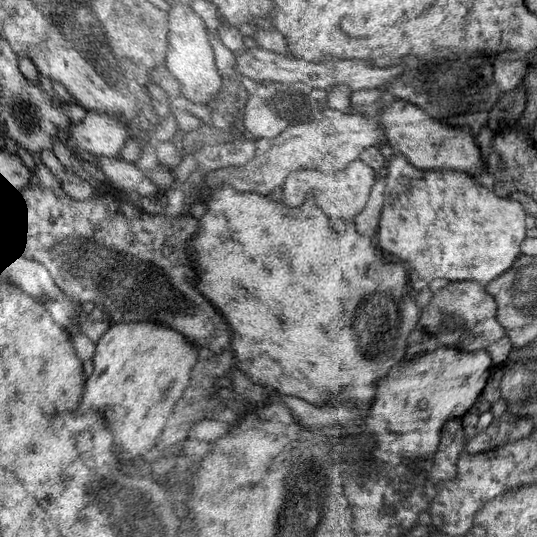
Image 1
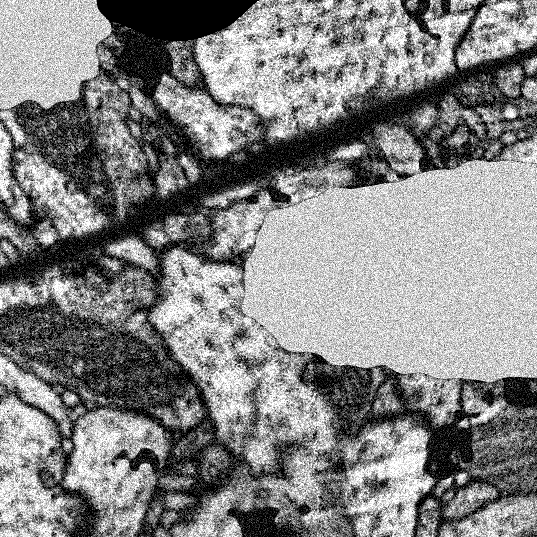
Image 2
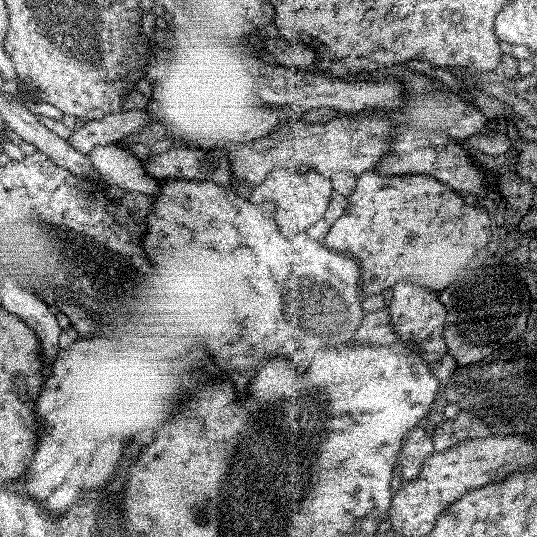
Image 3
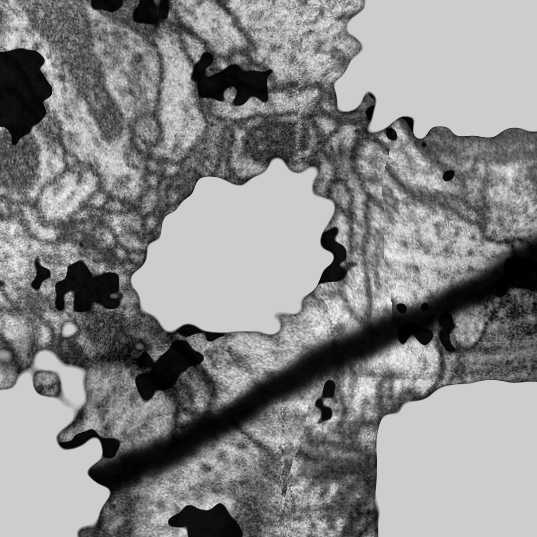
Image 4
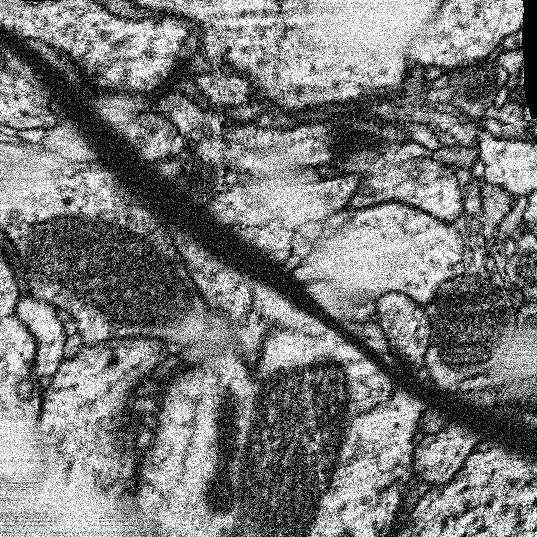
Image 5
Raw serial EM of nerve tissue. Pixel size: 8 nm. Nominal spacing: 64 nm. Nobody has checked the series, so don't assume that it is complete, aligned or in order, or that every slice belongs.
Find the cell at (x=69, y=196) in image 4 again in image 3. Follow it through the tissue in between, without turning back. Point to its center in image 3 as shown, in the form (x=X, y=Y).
(x=112, y=128)

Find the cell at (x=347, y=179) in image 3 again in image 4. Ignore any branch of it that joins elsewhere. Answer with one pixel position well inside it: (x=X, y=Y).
(x=341, y=196)

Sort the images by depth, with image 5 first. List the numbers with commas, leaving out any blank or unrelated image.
5, 3, 2, 1, 4

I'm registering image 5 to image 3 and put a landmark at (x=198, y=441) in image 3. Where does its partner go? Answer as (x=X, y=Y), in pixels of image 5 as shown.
(x=219, y=424)

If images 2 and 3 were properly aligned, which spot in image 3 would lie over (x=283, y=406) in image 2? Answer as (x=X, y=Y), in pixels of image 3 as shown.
(x=267, y=342)

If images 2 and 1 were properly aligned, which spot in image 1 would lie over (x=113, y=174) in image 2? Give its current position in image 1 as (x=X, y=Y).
(x=111, y=26)

